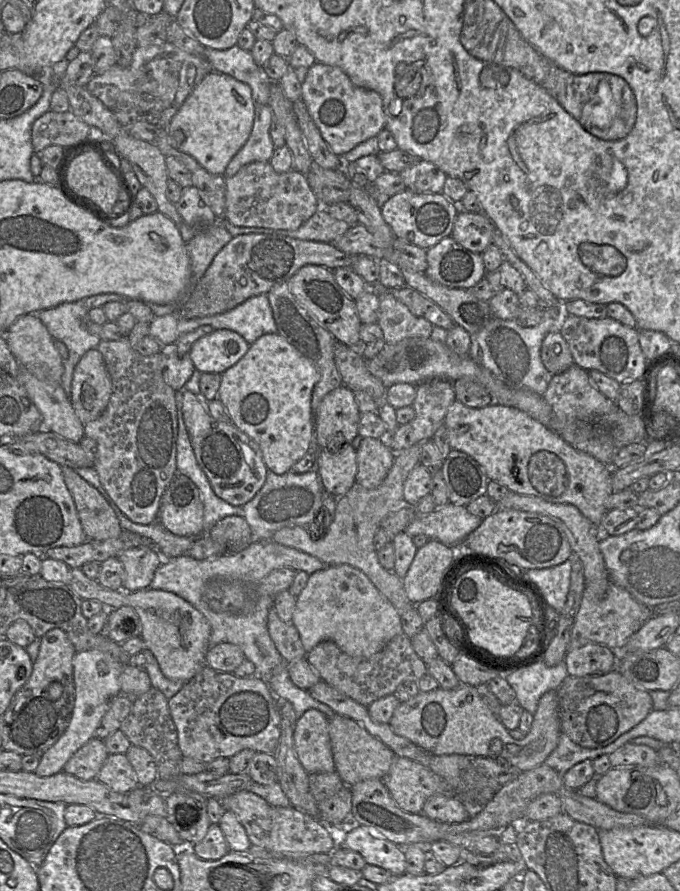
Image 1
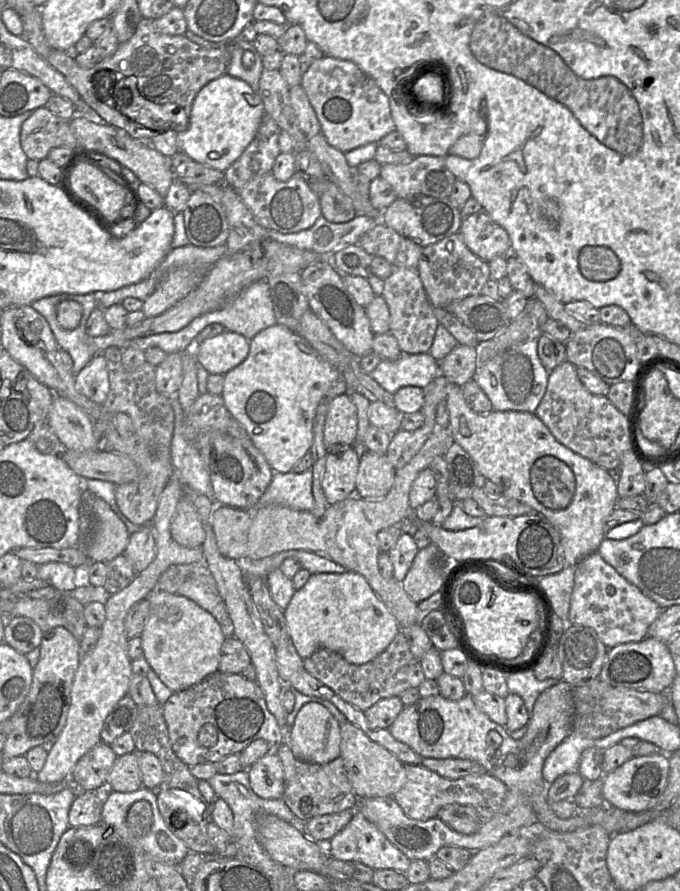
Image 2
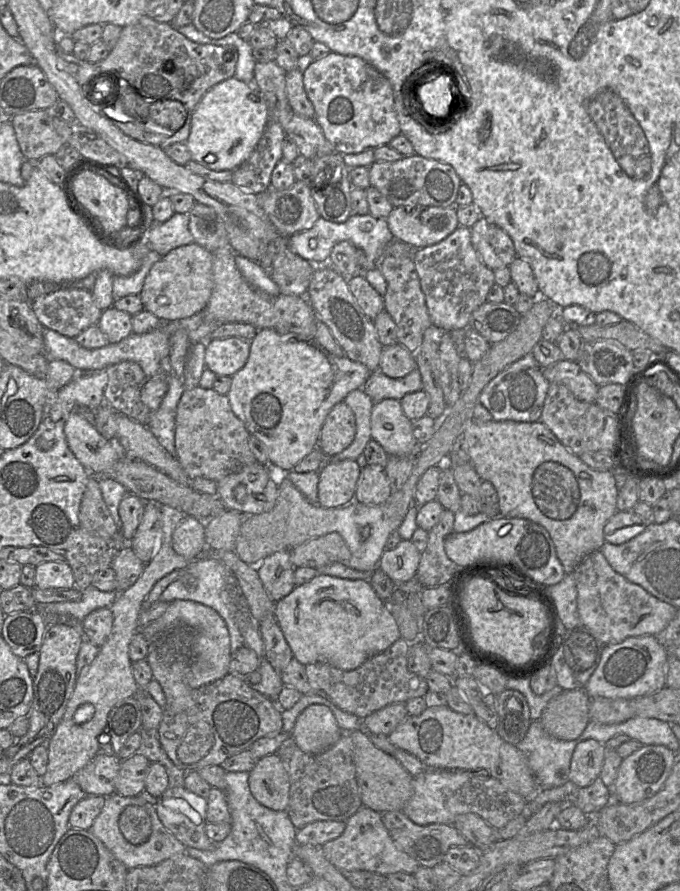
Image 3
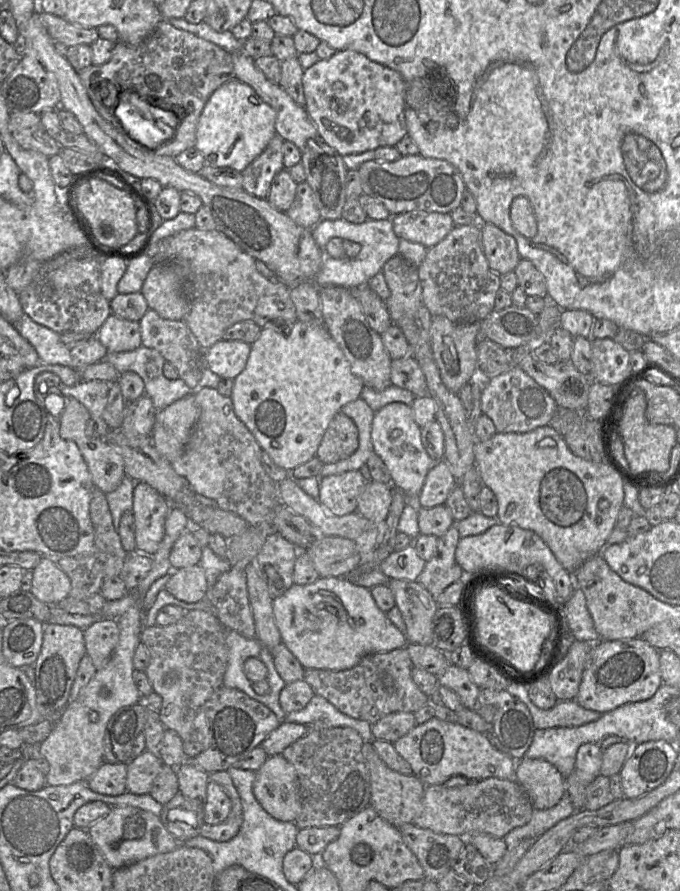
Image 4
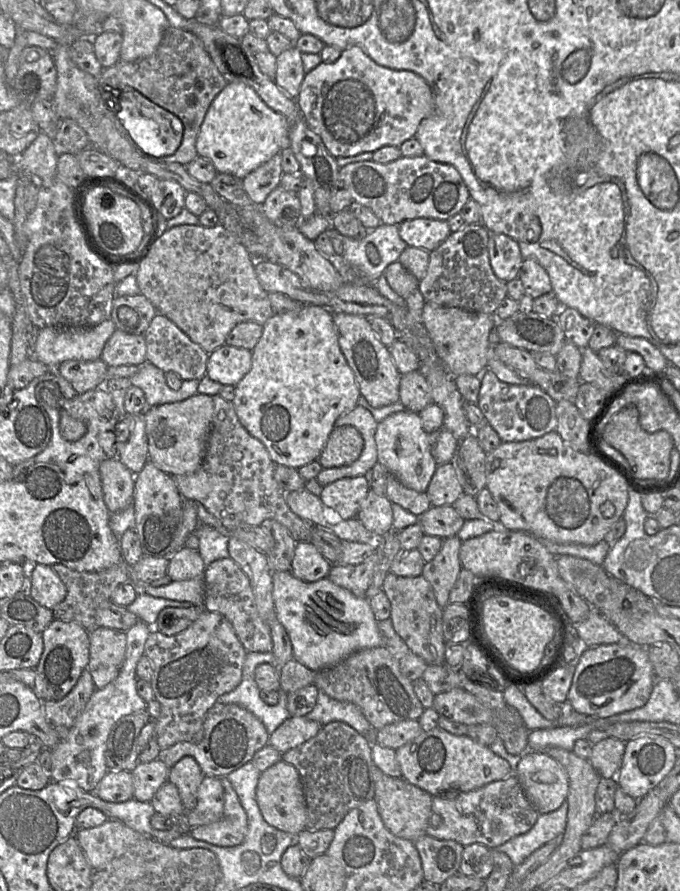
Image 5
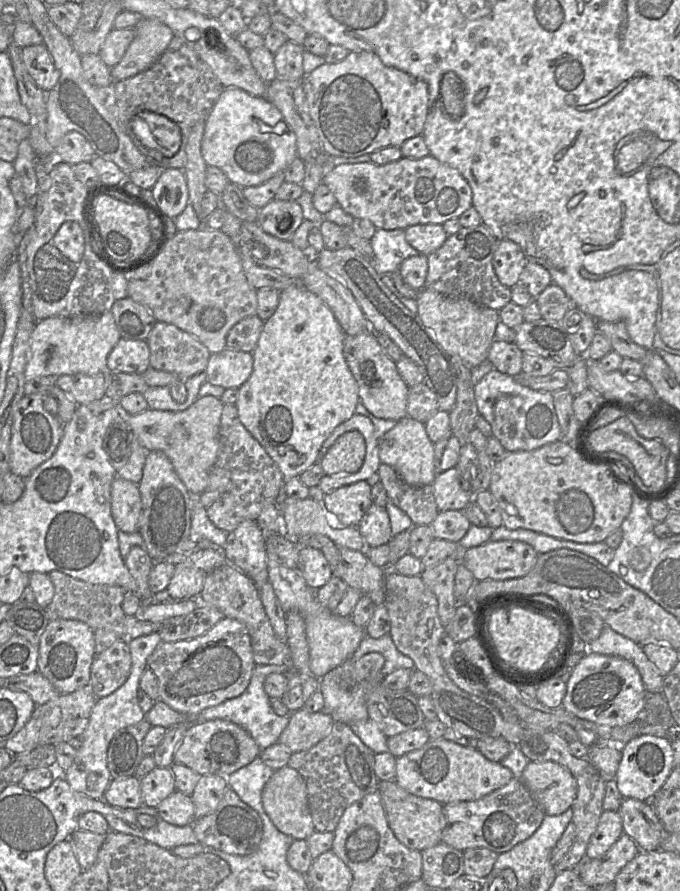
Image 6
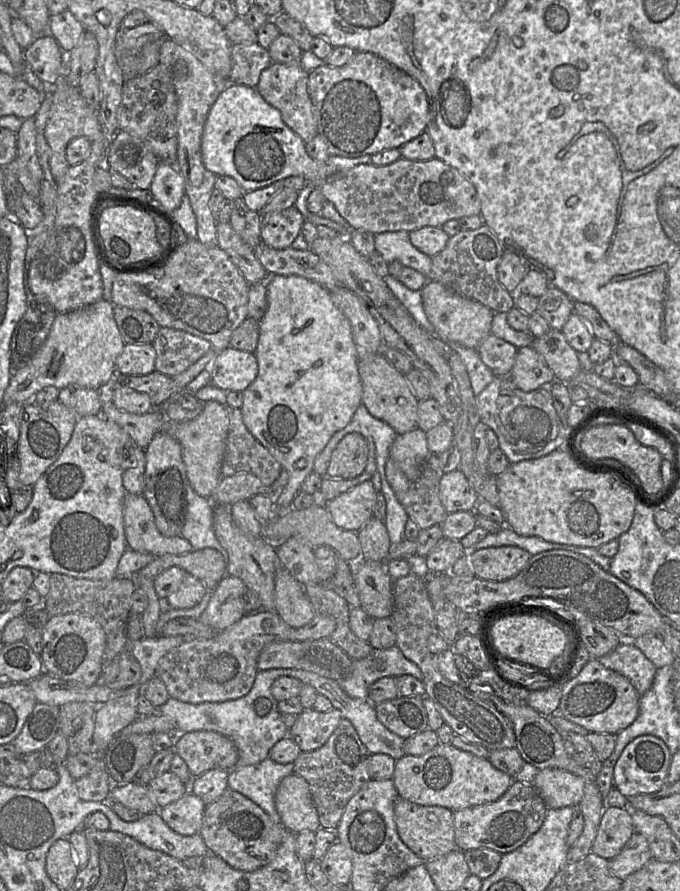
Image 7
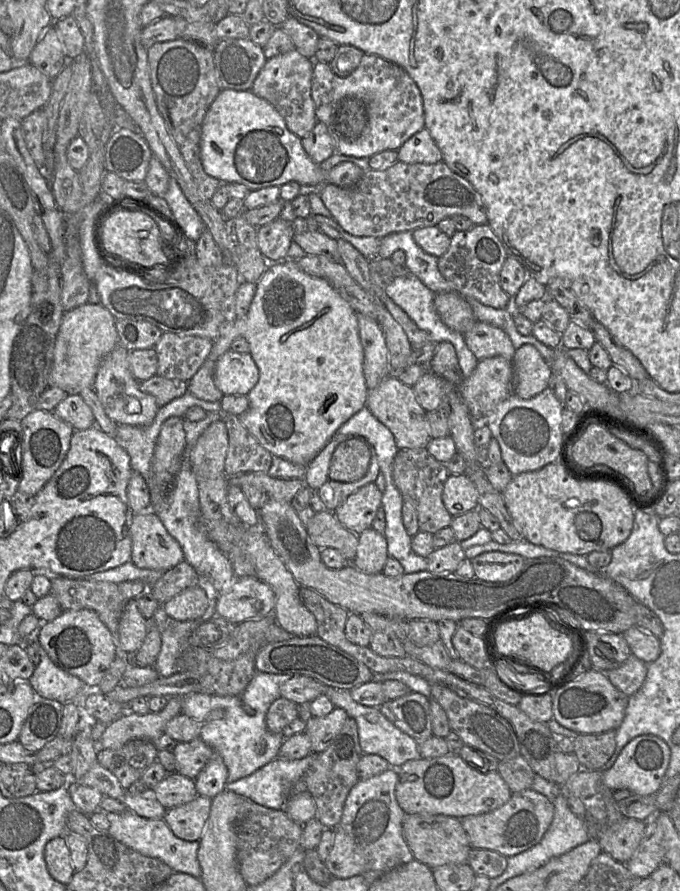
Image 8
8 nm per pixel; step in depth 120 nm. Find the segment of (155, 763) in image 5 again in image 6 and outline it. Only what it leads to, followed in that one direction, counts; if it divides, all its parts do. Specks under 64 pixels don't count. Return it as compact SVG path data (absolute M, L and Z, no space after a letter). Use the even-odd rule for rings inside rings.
M155 767L140 779L142 804L148 807L158 805L176 791L175 779L170 768Z

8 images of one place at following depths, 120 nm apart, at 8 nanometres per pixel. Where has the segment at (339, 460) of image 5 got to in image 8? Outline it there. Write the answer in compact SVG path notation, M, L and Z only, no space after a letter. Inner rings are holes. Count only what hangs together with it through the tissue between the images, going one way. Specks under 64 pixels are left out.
M349 437L334 450L328 478L341 483L361 481L370 468L370 450L360 437Z

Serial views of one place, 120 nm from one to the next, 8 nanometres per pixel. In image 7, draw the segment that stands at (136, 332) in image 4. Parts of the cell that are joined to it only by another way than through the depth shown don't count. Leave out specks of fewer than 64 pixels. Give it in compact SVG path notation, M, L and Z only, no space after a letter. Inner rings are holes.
M151 343L124 344L116 359L116 373L122 375L148 375L155 371L156 352Z

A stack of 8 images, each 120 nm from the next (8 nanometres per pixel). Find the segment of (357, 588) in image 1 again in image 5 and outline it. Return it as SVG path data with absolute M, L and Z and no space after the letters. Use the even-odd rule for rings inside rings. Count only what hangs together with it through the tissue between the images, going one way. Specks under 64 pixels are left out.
M292 572L272 573L273 601L277 620L286 629L293 658L313 672L337 665L353 653L383 646L383 636L378 627L369 599L323 578L304 582Z

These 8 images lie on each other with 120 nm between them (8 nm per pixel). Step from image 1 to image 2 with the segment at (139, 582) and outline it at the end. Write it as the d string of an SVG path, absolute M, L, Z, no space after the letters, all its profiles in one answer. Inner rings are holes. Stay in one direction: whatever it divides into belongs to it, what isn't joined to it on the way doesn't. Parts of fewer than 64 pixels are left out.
M150 524L142 526L137 532L130 535L123 554L131 562L137 574L153 562L156 556L156 542Z

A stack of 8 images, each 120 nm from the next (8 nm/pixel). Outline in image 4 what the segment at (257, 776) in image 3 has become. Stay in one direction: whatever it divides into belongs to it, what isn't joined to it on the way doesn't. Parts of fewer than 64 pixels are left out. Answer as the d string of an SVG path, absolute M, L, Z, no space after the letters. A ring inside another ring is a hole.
M282 755L270 756L256 772L253 793L262 808L282 822L295 822L301 812L294 766Z

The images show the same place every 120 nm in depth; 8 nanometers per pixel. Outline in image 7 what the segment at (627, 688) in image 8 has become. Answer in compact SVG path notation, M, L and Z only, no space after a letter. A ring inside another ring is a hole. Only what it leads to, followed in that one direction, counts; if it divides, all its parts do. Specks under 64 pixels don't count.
M623 640L609 654L597 659L605 668L625 676L643 695L651 687L657 668L629 640Z

